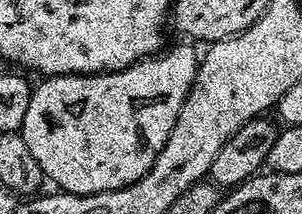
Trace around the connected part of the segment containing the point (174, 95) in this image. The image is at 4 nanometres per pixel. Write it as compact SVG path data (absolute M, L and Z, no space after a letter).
M181 42L178 48L162 51L160 54L154 54L146 59L138 60L137 63L127 66L118 72L97 72L93 76L50 76L42 79L41 85L34 87L29 93L27 102L27 115L23 117L23 126L20 134L24 142L27 142L31 155L39 162L42 168L42 174L46 181L54 180L56 187L62 192L70 192L76 196L90 196L100 192L110 192L131 186L143 178L151 170L155 158L159 158L159 150L171 138L171 130L175 126L175 118L179 118L179 110L191 90L194 80L197 79L197 66L199 63L199 52L196 52L194 45L189 42Z

